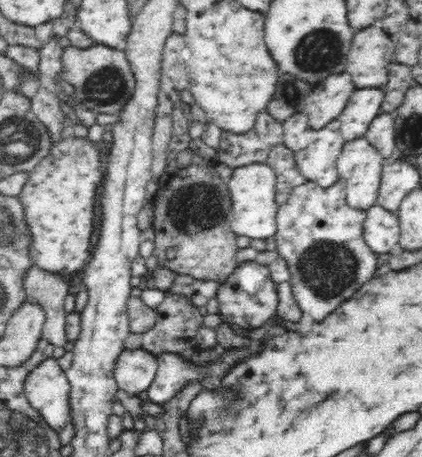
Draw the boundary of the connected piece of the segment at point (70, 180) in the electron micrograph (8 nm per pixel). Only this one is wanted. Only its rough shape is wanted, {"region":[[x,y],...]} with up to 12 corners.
{"region":[[93,141],[54,144],[18,195],[30,257],[59,275],[91,256],[103,180]]}

